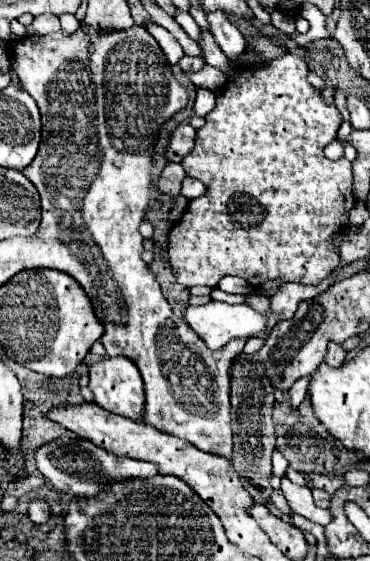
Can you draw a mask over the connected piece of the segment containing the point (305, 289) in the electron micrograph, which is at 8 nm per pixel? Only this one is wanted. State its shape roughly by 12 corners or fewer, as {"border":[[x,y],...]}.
{"border":[[334,273],[316,287],[285,283],[279,297],[271,297],[268,333],[291,319],[304,299],[324,293],[334,283]]}

